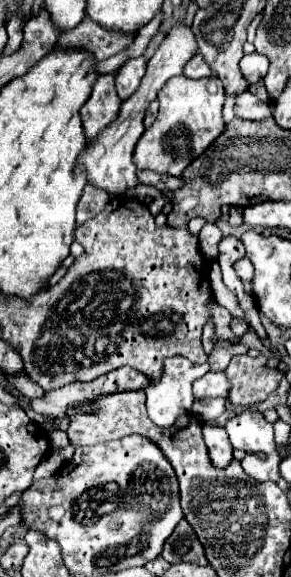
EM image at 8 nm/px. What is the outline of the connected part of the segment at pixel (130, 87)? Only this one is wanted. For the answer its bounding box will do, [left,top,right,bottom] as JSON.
[115,57,147,101]

